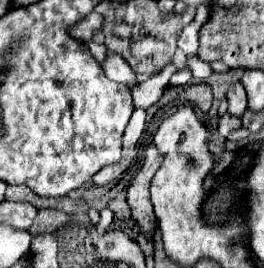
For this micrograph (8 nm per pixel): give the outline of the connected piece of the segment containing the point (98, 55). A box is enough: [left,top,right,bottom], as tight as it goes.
[81,41,107,63]

